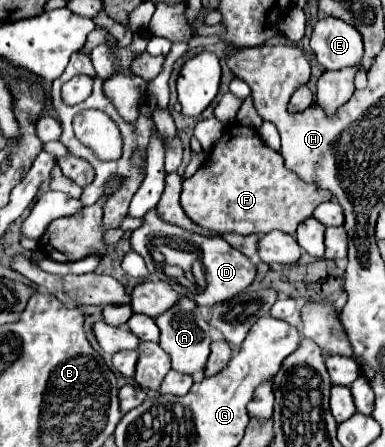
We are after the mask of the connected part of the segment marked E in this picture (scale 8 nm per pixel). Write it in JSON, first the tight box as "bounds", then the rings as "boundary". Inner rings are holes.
{"bounds":[310,16,362,70],"boundary":[[[324,16],[312,30],[310,46],[316,60],[326,70],[342,70],[348,66],[358,66],[362,62],[362,36],[356,28],[344,20]]]}

